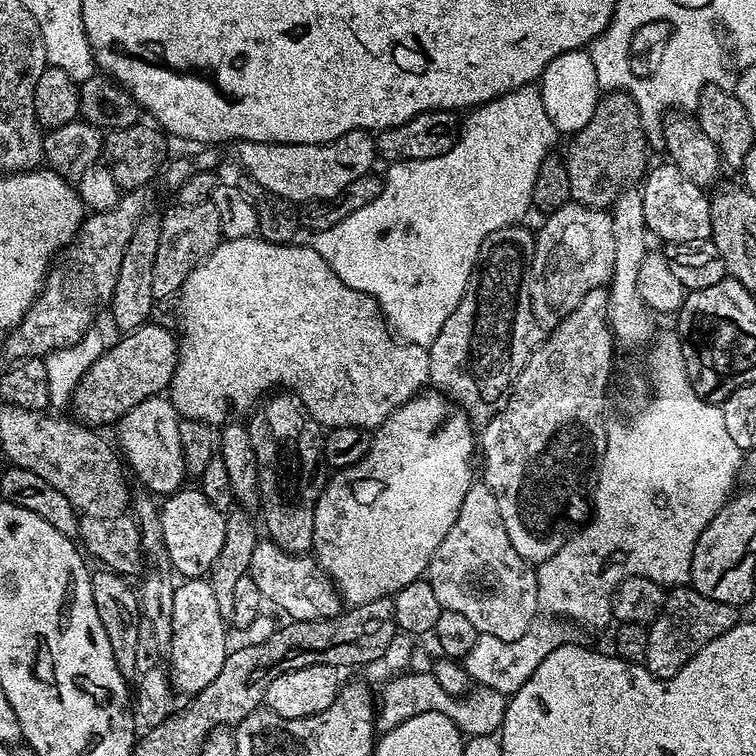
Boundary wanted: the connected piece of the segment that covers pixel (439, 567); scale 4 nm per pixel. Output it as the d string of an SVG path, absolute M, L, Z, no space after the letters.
M483 482L469 486L450 534L430 558L426 579L441 609L464 615L480 634L514 642L537 623L536 568L510 546L510 534L498 514L498 498Z

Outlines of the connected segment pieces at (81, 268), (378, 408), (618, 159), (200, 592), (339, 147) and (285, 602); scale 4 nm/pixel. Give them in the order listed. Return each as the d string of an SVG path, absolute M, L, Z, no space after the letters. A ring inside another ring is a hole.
M133 189L123 195L113 210L94 212L85 217L71 243L59 253L48 269L42 291L28 308L20 324L3 341L7 359L44 357L54 349L72 345L91 324L100 305L111 303L122 256L137 223L145 215L145 193Z
M259 235L238 238L237 240L221 239L220 245L205 260L200 261L186 278L186 282L180 287L178 293L179 300L178 343L180 357L172 375L170 399L177 413L186 420L201 420L213 426L220 426L229 419L228 411L231 408L249 407L248 409L251 409L265 394L280 389L294 392L298 398L302 398L304 407L307 408L309 414L316 419L317 424L325 429L354 426L365 430L375 430L380 427L382 422L386 422L390 413L398 410L398 406L411 400L429 383L430 358L428 357L428 348L422 344L410 344L397 339L390 331L390 325L384 319L379 304L364 292L354 290L342 283L338 274L334 274L334 270L328 267L322 254L315 253L300 242L275 244L269 240L260 239Z
M604 92L599 97L596 109L590 122L586 123L571 137L568 154L564 161L566 174L569 175L571 199L577 204L585 204L587 208L607 209L616 196L629 186L643 181L649 171L648 140L645 129L640 123L640 111L626 92Z
M181 579L174 587L174 622L166 649L167 678L177 693L185 692L188 698L194 698L199 692L206 690L206 686L210 686L214 678L218 678L222 662L226 662L230 651L228 632L230 633L229 625L222 610L218 610L218 601L214 598L214 590L208 585L207 579Z
M367 129L347 131L342 137L324 144L270 144L241 140L233 148L249 179L295 204L336 197L350 183L367 175L378 158L375 137Z
M267 538L257 539L254 554L250 554L248 575L254 578L254 586L264 595L265 601L285 612L289 621L325 620L342 611L342 597L315 559L308 554L282 550Z

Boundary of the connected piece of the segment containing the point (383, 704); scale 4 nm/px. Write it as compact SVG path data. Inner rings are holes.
M412 672L398 674L383 685L382 696L378 698L376 727L379 733L386 733L407 718L424 713L446 713L454 720L460 732L467 737L495 735L504 723L509 706L507 693L493 690L488 686L475 685L468 696L452 697L446 694L432 673Z

